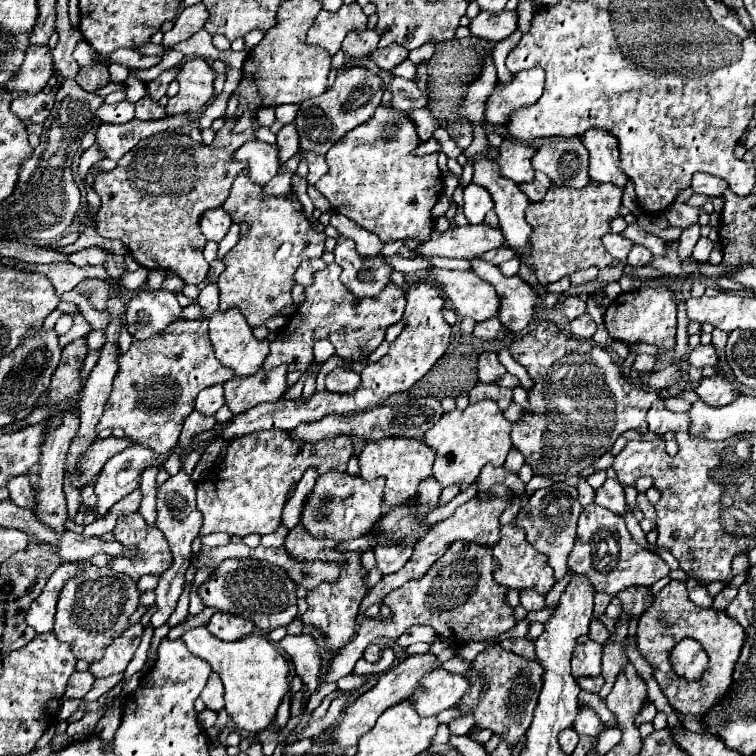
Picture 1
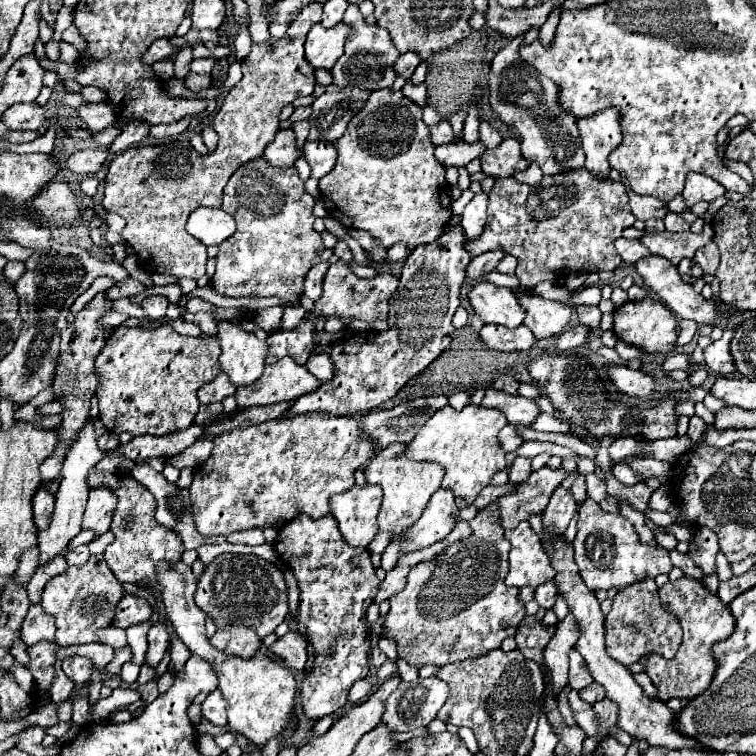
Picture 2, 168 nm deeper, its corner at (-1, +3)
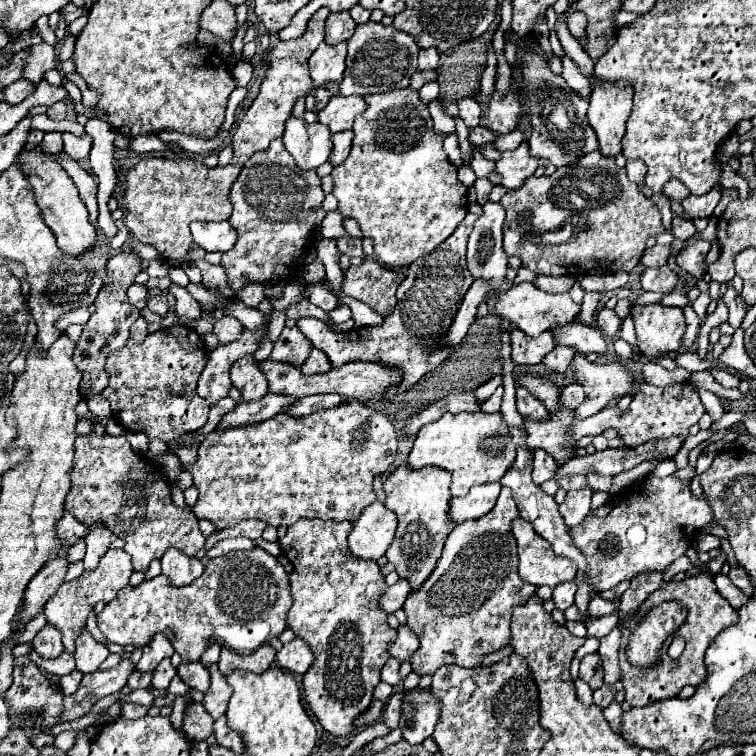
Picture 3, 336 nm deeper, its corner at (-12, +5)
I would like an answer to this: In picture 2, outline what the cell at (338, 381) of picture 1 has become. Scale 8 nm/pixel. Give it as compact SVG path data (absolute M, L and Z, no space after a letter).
M313 353L307 359L305 367L307 367L309 373L313 373L323 383L329 381L329 379L333 379L333 373L335 373L335 365L333 365L333 361L325 353Z

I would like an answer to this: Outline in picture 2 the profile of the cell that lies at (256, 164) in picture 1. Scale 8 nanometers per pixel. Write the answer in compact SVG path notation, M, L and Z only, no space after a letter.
M279 129L275 139L265 147L263 157L273 167L293 167L293 163L301 157L293 129Z

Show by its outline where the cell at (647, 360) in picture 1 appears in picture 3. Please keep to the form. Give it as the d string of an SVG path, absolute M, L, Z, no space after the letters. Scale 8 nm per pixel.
M714 367L714 369L710 369L710 373L712 373L712 377L720 383L720 385L724 385L724 387L738 387L738 377L734 375L734 373L730 373L730 371L726 371L726 369L720 369L720 367Z

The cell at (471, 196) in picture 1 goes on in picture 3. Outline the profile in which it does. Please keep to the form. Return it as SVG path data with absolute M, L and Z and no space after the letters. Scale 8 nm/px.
M486 201L482 205L482 217L476 221L468 239L468 269L476 279L484 277L492 281L490 293L496 293L506 277L508 255L502 249L502 223L504 207Z

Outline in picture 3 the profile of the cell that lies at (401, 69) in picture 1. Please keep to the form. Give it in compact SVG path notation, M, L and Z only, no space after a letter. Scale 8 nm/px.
M432 99L428 103L428 109L430 109L430 115L432 115L432 121L436 125L436 133L442 133L442 135L448 135L454 131L454 119L446 113L444 105L440 99Z

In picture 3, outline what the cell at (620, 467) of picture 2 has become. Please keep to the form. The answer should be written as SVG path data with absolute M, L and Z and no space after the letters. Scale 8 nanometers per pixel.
M670 459L670 461L660 461L656 467L654 467L654 477L668 477L668 475L672 475L676 471L676 465L674 465L674 461Z

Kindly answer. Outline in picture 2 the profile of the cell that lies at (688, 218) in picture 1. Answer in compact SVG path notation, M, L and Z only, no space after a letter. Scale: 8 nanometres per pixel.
M667 213L667 217L665 217L663 221L665 221L665 229L667 229L667 231L673 231L673 233L677 233L677 231L687 231L687 229L689 229L689 223L685 223L683 217L677 215L677 213Z

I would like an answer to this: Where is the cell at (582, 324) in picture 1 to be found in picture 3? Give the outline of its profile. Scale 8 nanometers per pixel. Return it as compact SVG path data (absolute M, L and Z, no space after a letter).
M558 345L556 349L552 349L552 351L544 357L544 363L548 365L548 369L562 373L562 371L566 371L566 367L572 363L574 355L576 355L576 349Z

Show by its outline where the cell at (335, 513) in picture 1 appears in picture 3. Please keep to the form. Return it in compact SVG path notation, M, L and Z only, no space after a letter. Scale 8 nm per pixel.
M380 501L364 507L362 515L352 521L348 545L360 559L378 559L386 553L396 531L396 515Z

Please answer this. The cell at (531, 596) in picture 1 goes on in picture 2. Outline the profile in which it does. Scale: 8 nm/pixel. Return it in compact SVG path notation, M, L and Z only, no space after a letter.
M549 581L545 585L539 585L535 589L535 601L539 603L539 607L551 609L555 605L555 599L557 599L557 587L555 587L553 581Z

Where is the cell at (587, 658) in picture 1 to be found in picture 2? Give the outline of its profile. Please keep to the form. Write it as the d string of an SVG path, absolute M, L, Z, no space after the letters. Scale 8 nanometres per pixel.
M575 649L569 653L569 665L571 665L569 667L569 685L573 689L581 691L581 689L585 689L585 687L589 687L593 683L593 677L591 677L583 657Z

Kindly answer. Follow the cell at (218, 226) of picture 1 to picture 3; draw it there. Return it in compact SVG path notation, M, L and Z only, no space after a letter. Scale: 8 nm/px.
M194 221L190 225L190 231L194 235L194 243L200 245L204 251L228 251L238 239L236 229L228 221L220 223L206 223L206 221Z

